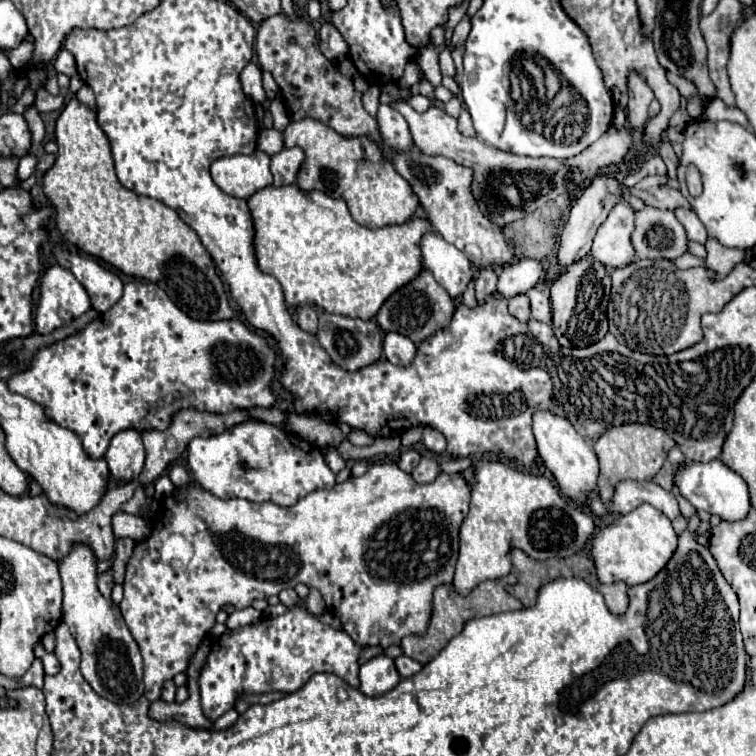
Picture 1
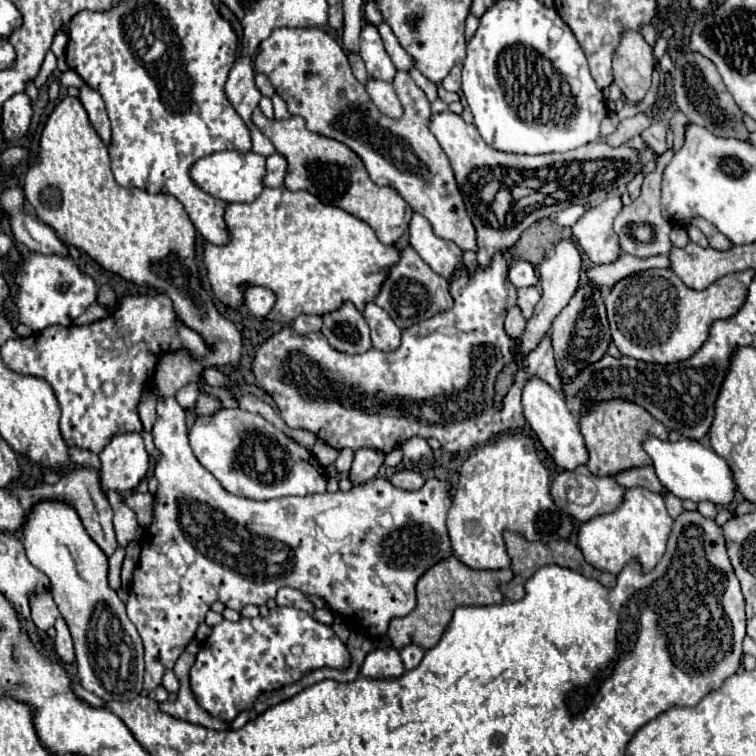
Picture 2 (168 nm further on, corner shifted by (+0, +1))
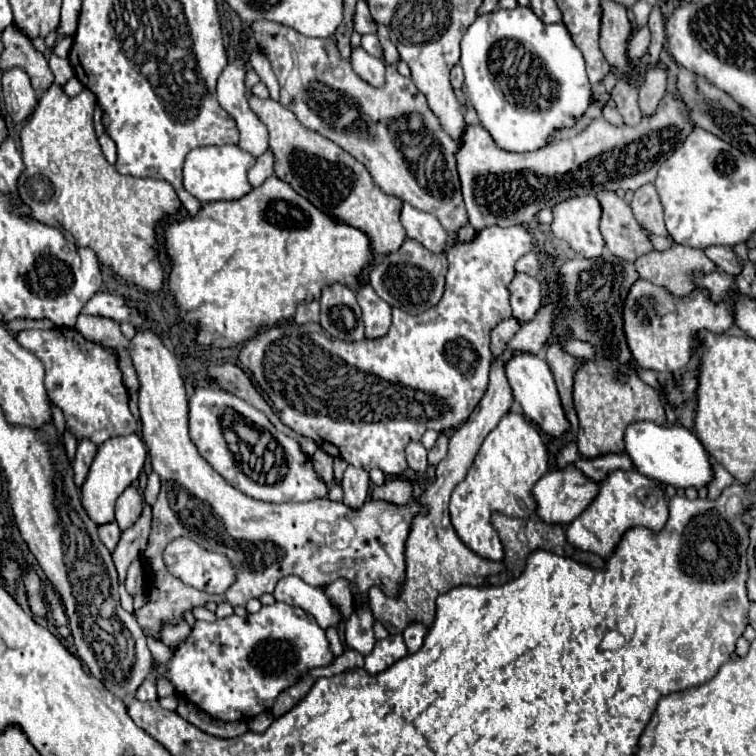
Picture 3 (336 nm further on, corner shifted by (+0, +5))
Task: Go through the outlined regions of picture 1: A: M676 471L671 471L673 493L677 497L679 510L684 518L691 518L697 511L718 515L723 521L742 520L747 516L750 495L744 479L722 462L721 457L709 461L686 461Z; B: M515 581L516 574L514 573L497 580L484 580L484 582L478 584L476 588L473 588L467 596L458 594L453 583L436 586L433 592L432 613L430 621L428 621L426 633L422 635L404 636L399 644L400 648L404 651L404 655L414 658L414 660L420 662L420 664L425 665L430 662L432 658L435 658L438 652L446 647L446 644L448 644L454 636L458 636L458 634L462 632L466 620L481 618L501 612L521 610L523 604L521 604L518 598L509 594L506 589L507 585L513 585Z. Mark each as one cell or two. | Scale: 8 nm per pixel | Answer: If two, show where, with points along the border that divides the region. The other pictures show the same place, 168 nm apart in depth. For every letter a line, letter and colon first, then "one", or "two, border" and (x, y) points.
A: two, border (674, 488), (685, 499), (696, 511)
B: one

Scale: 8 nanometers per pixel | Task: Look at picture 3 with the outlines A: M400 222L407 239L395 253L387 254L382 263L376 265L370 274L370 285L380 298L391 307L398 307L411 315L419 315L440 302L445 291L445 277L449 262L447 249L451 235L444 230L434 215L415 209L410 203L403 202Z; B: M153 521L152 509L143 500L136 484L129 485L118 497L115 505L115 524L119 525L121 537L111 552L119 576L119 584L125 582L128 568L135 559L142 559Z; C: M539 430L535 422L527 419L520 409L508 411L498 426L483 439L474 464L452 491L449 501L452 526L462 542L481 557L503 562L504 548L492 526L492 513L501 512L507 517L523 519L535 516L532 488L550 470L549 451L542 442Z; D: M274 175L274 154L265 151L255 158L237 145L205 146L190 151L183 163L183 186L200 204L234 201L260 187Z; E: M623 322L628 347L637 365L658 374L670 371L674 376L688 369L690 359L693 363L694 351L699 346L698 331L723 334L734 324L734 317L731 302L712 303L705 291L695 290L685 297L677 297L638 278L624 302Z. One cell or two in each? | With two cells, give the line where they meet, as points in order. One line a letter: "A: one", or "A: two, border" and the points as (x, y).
A: two, border (407, 238), (418, 240), (428, 250), (433, 252), (445, 251)
B: two, border (145, 503), (137, 520), (121, 532)
C: one
D: two, border (256, 158), (246, 175), (252, 187)
E: one

